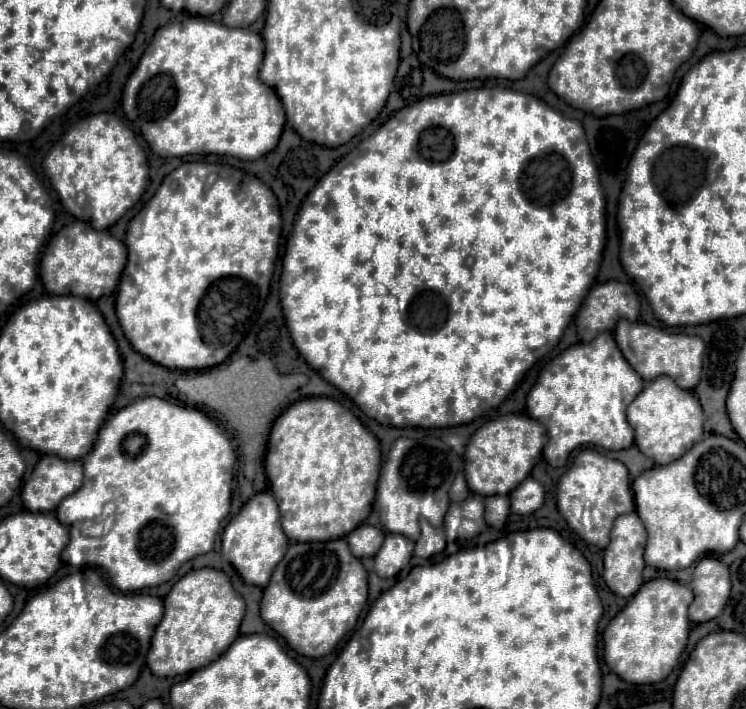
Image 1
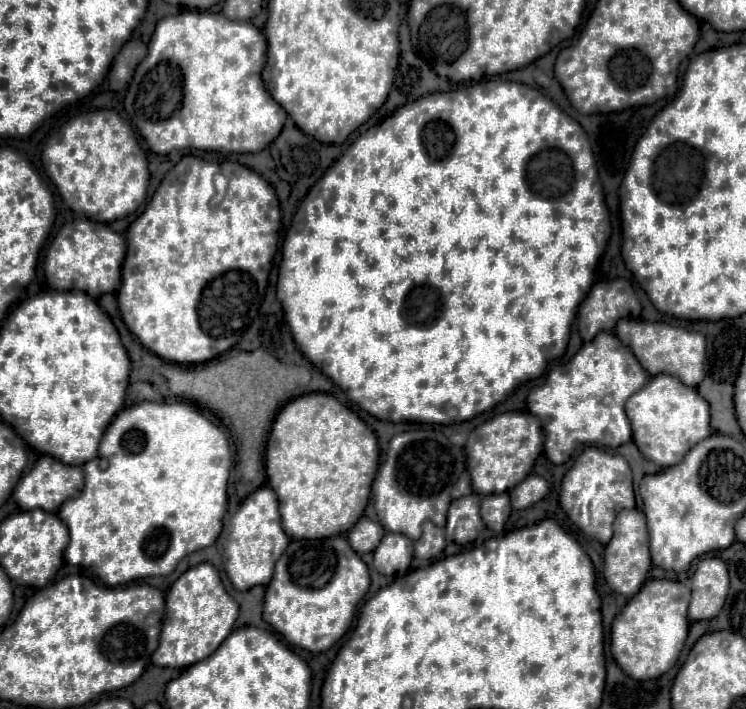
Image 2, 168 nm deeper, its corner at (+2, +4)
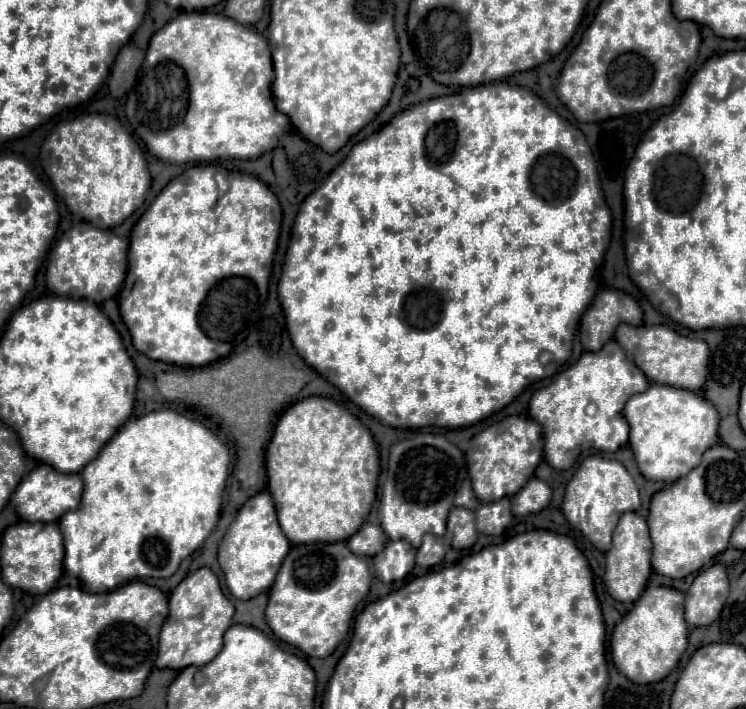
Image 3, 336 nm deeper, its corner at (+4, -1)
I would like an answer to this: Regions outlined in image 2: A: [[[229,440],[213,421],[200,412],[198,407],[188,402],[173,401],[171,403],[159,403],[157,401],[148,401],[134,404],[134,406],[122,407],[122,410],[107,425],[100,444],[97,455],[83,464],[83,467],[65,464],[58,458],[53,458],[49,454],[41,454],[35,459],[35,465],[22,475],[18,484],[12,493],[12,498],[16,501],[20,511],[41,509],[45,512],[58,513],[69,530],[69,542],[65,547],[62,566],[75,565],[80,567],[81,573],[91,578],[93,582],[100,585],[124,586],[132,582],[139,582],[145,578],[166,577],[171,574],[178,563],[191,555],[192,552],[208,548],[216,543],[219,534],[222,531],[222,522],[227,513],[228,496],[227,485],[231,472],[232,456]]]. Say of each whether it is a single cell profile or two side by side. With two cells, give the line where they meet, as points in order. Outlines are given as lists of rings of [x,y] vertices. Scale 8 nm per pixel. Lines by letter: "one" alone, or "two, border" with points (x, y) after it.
A: two, border (82, 467), (83, 484), (80, 491), (74, 497), (69, 497), (58, 508), (58, 512)

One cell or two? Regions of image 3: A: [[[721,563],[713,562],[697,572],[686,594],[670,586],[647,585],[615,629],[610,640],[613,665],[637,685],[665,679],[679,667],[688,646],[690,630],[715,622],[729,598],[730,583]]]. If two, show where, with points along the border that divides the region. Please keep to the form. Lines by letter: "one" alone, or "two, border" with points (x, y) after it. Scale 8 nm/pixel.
A: two, border (685, 594), (683, 598), (683, 617), (686, 624), (691, 628)

